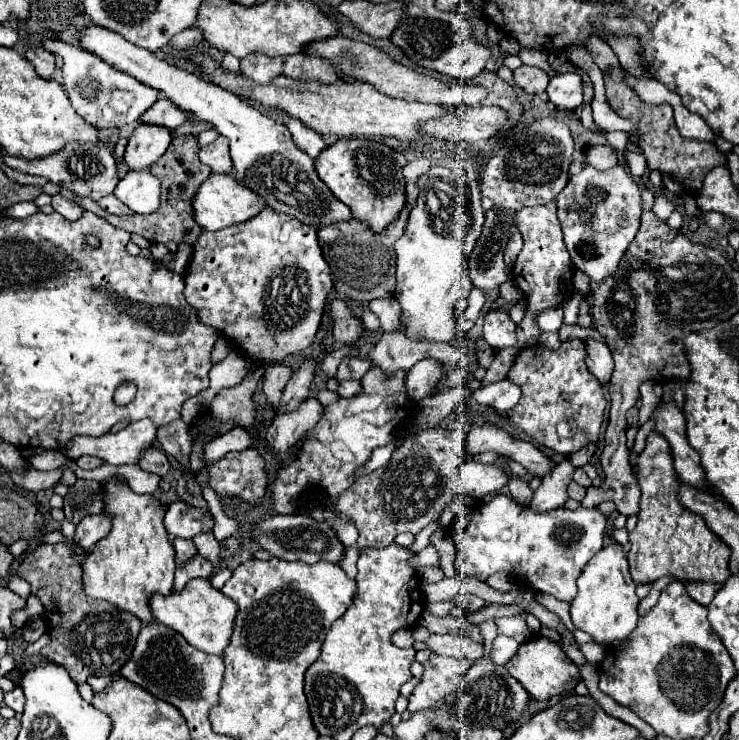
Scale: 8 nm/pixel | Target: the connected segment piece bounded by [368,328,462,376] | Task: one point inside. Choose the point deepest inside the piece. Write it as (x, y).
(394, 352)

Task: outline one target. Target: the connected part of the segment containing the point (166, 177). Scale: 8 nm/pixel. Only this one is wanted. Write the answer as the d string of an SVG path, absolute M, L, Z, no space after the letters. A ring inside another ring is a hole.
M178 136L170 142L168 150L164 152L164 156L150 168L152 174L156 174L162 182L162 202L160 202L160 208L154 212L154 214L134 214L134 216L116 216L116 214L110 214L106 210L102 210L98 206L98 202L94 202L92 198L80 198L70 192L70 190L64 190L62 188L62 196L64 198L70 198L70 200L76 200L84 210L90 210L102 218L106 218L110 224L116 224L116 228L124 228L126 232L134 232L134 234L140 234L144 236L148 242L160 242L164 244L168 250L178 250L180 244L194 244L196 238L200 236L200 226L196 226L196 222L192 220L192 198L198 190L198 186L210 176L210 170L208 166L204 166L200 160L198 160L198 142L194 136Z

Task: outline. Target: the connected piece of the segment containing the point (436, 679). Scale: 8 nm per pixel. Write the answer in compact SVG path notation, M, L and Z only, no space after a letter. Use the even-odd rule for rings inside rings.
M432 654L424 662L424 676L410 696L408 712L414 714L414 712L422 712L424 708L430 710L438 706L448 694L452 694L458 688L468 668L470 668L468 660Z

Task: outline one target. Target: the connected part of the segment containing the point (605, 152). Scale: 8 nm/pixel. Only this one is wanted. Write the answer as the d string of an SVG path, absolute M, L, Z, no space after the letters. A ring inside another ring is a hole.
M604 144L604 146L592 146L586 152L586 162L592 164L592 166L596 166L598 170L608 170L608 166L616 166L618 154L608 144Z

